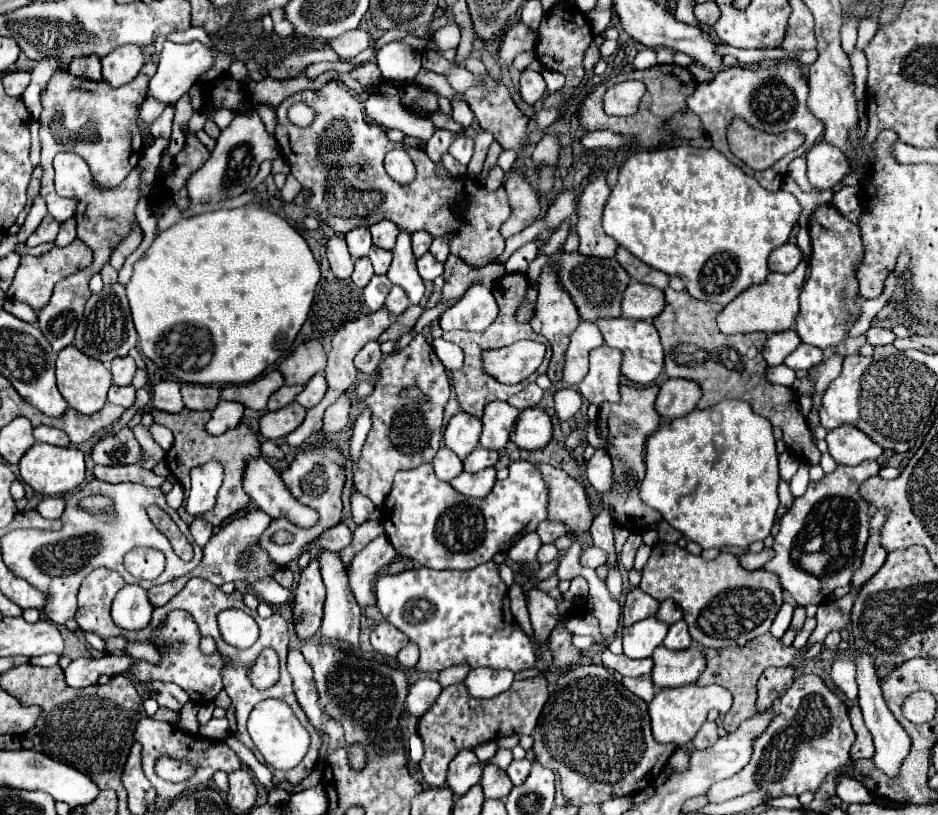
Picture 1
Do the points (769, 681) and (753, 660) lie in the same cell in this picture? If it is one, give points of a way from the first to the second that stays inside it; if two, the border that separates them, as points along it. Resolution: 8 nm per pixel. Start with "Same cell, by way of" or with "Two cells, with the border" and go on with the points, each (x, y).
Two cells, with the border (757, 713), (757, 685), (760, 676), (762, 676), (762, 674), (766, 671), (766, 668), (789, 667)

